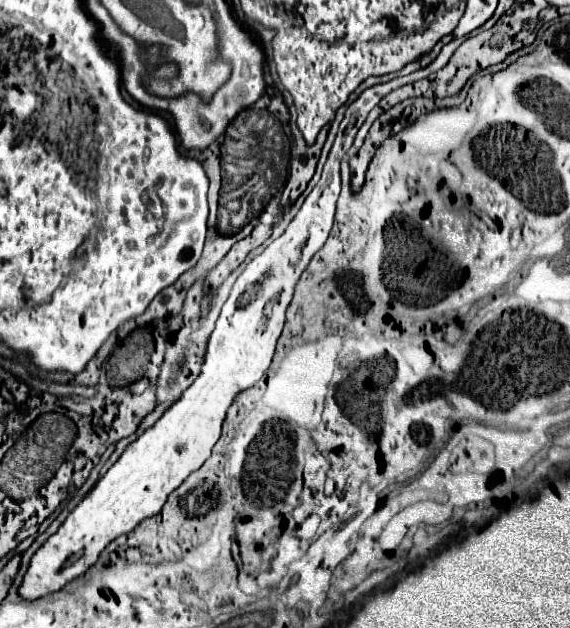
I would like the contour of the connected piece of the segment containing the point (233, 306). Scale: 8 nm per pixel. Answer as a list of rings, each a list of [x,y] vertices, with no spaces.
[[[453,39],[447,43],[439,57],[427,67],[419,69],[407,77],[393,79],[391,83],[375,85],[365,89],[357,101],[347,107],[345,119],[341,121],[335,145],[327,157],[323,179],[305,199],[299,213],[293,217],[285,233],[275,239],[265,251],[253,257],[243,273],[237,277],[229,299],[225,301],[217,327],[211,333],[207,357],[203,361],[199,377],[181,395],[177,403],[165,415],[147,429],[135,443],[131,443],[121,459],[107,471],[107,475],[95,485],[95,489],[67,515],[57,533],[53,533],[31,557],[29,569],[19,585],[19,597],[35,601],[43,595],[63,589],[69,581],[83,575],[99,557],[99,553],[121,533],[133,531],[143,519],[153,517],[161,511],[171,491],[175,491],[193,471],[197,471],[211,455],[213,445],[221,437],[221,425],[237,393],[253,387],[271,365],[275,353],[275,343],[281,335],[285,323],[285,309],[291,301],[293,289],[307,267],[309,259],[323,247],[329,237],[335,203],[341,191],[339,183],[339,163],[345,151],[353,145],[359,127],[365,123],[369,111],[391,91],[401,85],[425,79],[427,75],[439,71],[447,65],[453,51],[463,39]]]

